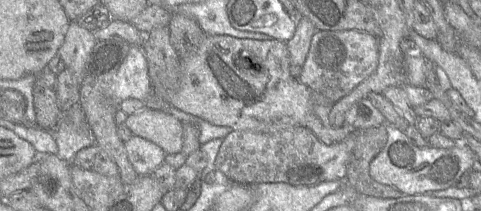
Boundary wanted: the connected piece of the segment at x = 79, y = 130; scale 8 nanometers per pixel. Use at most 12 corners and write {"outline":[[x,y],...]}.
{"outline":[[80,103],[52,131],[57,155],[72,163],[96,143]]}

